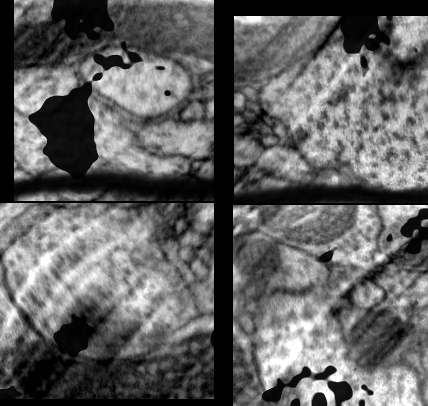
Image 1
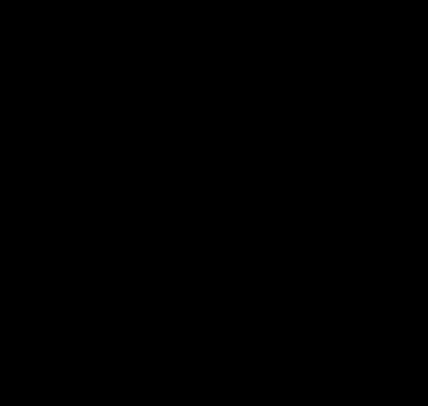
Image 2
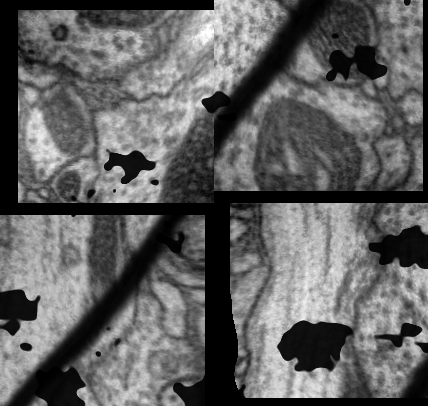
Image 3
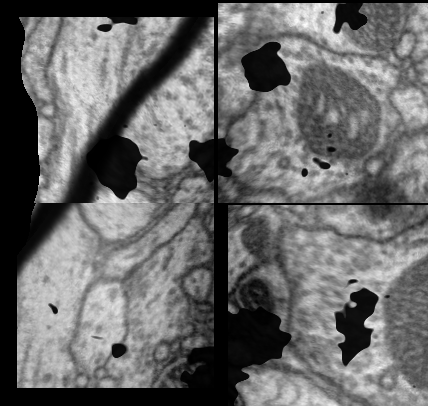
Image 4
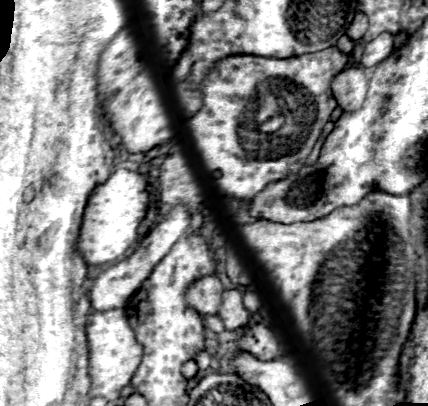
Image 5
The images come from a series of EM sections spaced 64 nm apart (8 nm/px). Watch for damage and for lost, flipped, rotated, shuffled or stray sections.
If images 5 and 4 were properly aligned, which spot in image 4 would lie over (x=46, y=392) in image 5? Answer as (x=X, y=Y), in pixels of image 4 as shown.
(x=34, y=368)

